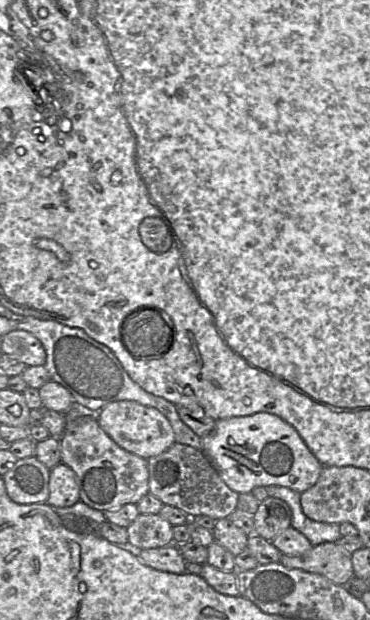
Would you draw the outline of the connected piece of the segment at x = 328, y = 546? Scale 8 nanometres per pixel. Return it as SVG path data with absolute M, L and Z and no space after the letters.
M325 542L300 556L282 554L280 563L287 568L320 574L335 584L348 585L354 577L351 554L334 542Z

